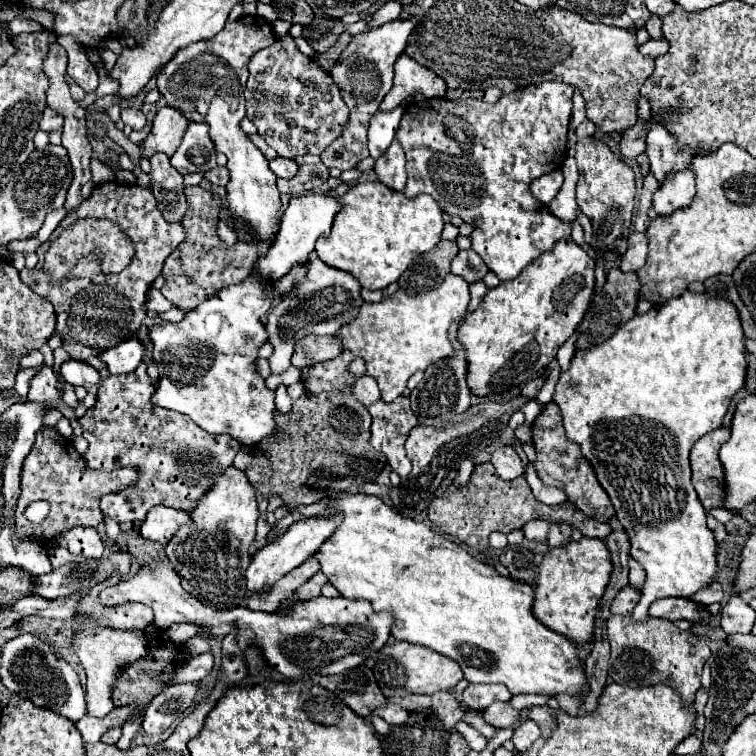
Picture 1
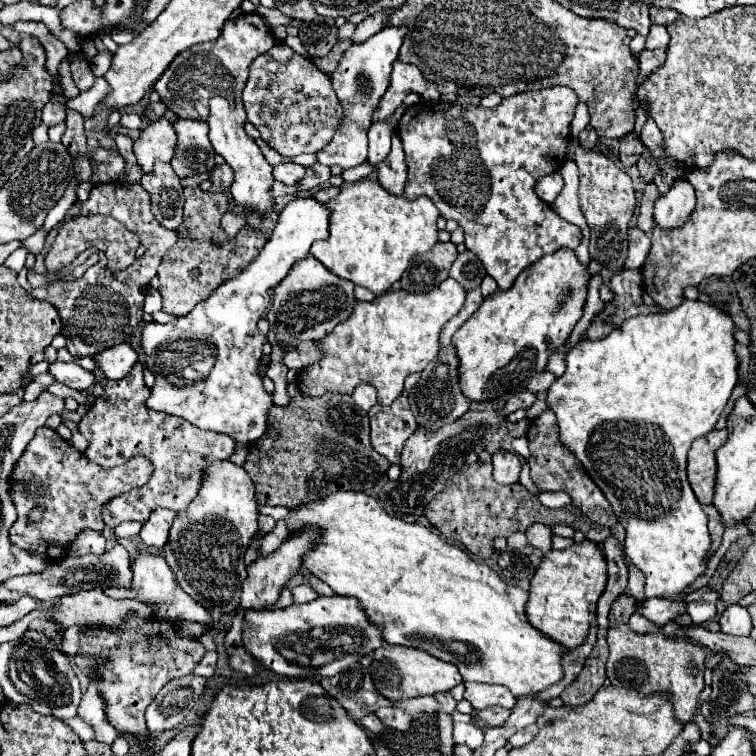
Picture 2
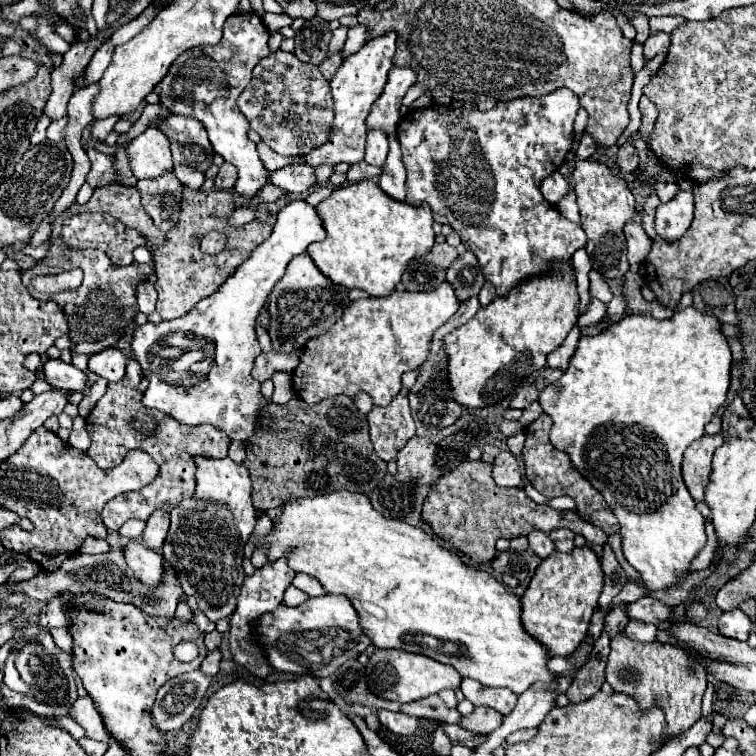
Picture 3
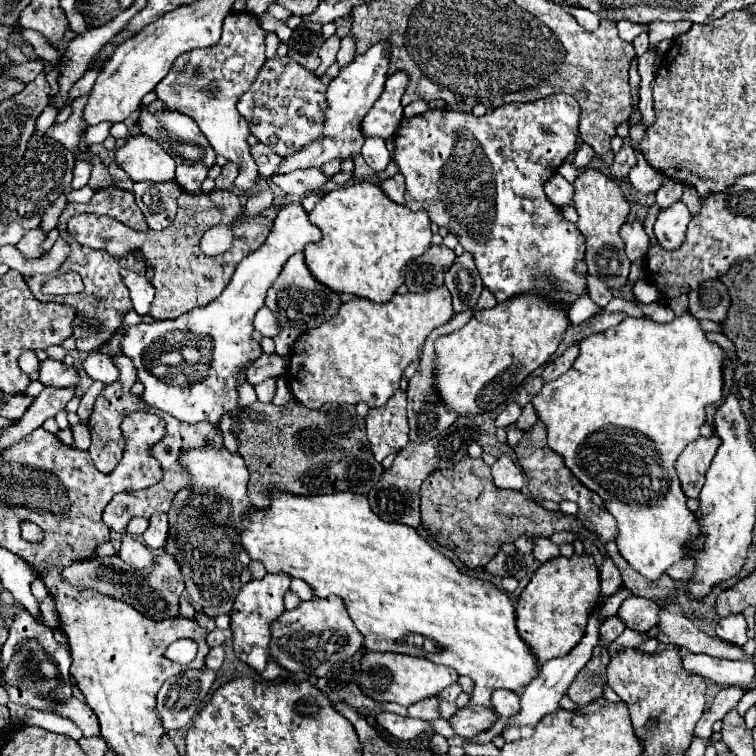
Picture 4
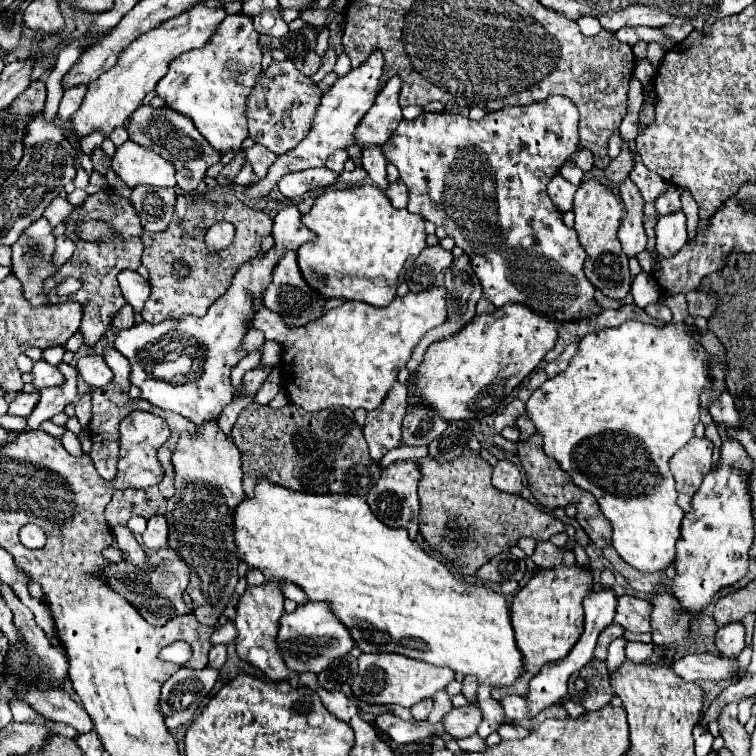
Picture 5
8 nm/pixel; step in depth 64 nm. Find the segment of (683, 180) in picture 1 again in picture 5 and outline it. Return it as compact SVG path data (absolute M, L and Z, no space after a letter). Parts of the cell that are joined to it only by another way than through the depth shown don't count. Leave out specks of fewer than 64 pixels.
M684 212L660 216L656 224L656 252L672 258L686 244L686 216Z

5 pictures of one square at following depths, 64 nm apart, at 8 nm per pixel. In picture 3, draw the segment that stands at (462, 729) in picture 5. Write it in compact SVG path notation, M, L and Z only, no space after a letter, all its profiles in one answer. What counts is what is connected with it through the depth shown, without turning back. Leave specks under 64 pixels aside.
M474 708L472 714L466 714L460 718L458 726L462 726L468 732L474 734L488 734L492 730L496 730L502 724L504 716L500 712L496 712L494 708Z

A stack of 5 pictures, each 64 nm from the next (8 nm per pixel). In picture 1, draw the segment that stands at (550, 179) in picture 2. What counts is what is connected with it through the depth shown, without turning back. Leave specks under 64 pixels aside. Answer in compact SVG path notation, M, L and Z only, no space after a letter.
M556 170L556 172L550 172L550 174L546 174L546 176L540 176L540 178L536 178L534 182L532 182L532 194L540 200L540 202L544 202L544 204L550 204L550 200L558 194L558 190L562 188L562 180L564 180L564 176L562 176L562 172L560 170Z

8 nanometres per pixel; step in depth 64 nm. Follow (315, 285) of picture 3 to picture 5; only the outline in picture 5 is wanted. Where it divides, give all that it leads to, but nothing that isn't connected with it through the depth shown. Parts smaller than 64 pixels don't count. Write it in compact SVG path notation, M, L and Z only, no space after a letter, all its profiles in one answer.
M284 252L284 256L278 260L274 272L272 272L272 282L268 284L268 288L264 290L264 306L270 308L272 312L278 312L284 322L294 328L294 326L304 326L316 318L322 316L322 306L324 306L324 298L316 292L312 292L308 288L308 284L304 282L298 262L296 262L296 252Z

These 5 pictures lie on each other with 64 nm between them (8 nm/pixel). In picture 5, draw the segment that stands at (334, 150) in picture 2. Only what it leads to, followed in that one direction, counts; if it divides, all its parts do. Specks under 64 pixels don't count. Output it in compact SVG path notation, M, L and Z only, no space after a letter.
M374 50L370 54L370 58L362 66L350 70L350 74L346 74L344 78L338 78L334 82L334 86L322 96L320 108L316 110L316 116L312 120L312 128L310 128L308 136L304 136L304 140L296 148L280 154L276 158L276 162L268 168L266 176L258 178L256 182L252 182L244 190L246 198L252 198L252 200L266 198L276 188L276 184L280 182L282 176L286 176L290 172L300 172L300 170L324 166L326 158L334 150L344 150L346 146L354 144L354 130L356 130L358 122L362 120L362 116L370 110L370 106L372 106L372 102L374 102L374 98L378 94L378 88L380 88L378 80L382 76L382 66L384 66L384 58L382 58L382 54L378 50Z

